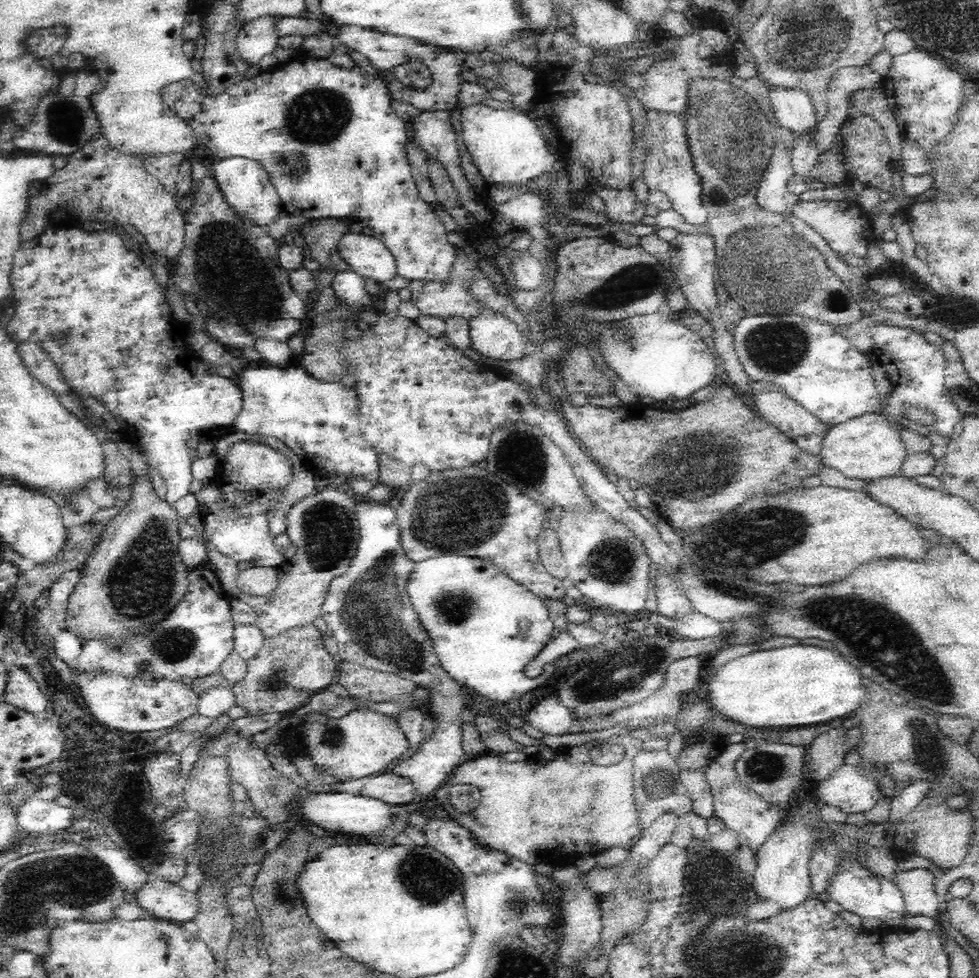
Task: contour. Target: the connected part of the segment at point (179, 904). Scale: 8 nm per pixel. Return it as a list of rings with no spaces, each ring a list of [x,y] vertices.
[[[146,882],[134,892],[134,898],[146,915],[175,923],[192,920],[199,908],[196,892],[178,884],[156,886],[156,882]]]

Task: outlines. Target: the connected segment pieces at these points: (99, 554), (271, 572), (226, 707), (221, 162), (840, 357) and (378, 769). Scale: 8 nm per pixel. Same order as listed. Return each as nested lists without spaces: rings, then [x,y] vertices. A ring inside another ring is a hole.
[[[133,473],[128,502],[94,540],[77,570],[77,584],[69,595],[68,630],[78,638],[119,637],[130,629],[147,629],[180,602],[189,573],[178,557],[181,538],[176,511],[156,494],[152,476]]]
[[[260,565],[240,570],[234,578],[234,586],[241,593],[252,597],[267,596],[276,589],[277,569]]]
[[[216,683],[199,692],[197,712],[200,715],[216,719],[225,712],[234,709],[233,687],[230,683]]]
[[[237,156],[215,158],[210,164],[209,172],[220,191],[221,197],[224,199],[224,203],[254,225],[270,224],[278,213],[283,210],[276,187],[271,183],[268,173],[259,162],[251,158]]]
[[[747,314],[743,318],[740,317],[736,324],[732,340],[736,357],[746,374],[760,381],[780,383],[784,391],[790,393],[794,400],[817,416],[820,421],[835,425],[866,414],[886,415],[884,400],[876,391],[872,369],[864,355],[865,352],[836,334],[832,325],[799,314],[782,314],[782,316]]]
[[[369,710],[352,712],[348,716],[334,720],[329,719],[325,723],[318,722],[318,720],[308,720],[303,722],[299,728],[299,736],[301,736],[301,742],[305,746],[305,753],[313,760],[318,774],[329,776],[332,780],[336,780],[336,782],[361,780],[389,772],[398,762],[397,758],[410,748],[408,739],[396,725],[394,717],[374,714]]]

